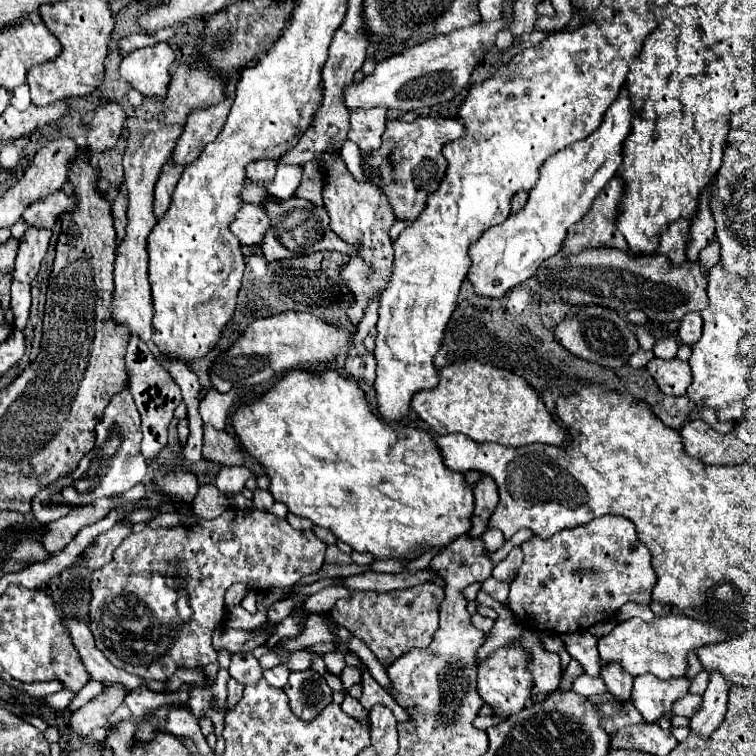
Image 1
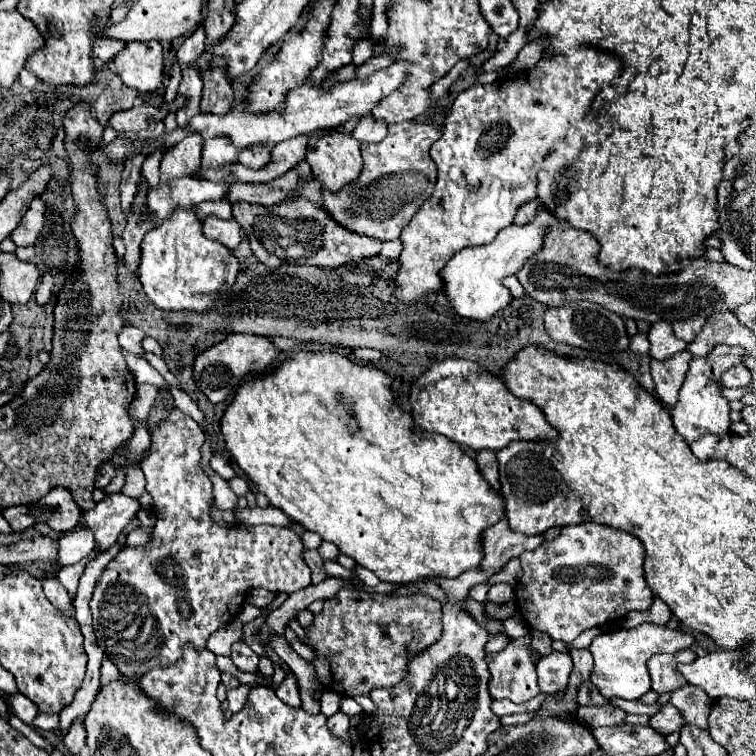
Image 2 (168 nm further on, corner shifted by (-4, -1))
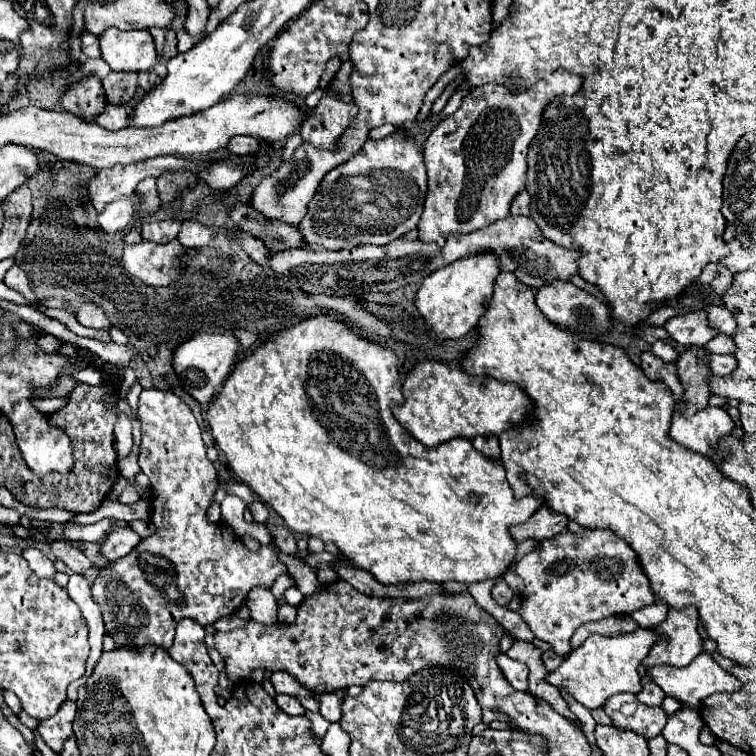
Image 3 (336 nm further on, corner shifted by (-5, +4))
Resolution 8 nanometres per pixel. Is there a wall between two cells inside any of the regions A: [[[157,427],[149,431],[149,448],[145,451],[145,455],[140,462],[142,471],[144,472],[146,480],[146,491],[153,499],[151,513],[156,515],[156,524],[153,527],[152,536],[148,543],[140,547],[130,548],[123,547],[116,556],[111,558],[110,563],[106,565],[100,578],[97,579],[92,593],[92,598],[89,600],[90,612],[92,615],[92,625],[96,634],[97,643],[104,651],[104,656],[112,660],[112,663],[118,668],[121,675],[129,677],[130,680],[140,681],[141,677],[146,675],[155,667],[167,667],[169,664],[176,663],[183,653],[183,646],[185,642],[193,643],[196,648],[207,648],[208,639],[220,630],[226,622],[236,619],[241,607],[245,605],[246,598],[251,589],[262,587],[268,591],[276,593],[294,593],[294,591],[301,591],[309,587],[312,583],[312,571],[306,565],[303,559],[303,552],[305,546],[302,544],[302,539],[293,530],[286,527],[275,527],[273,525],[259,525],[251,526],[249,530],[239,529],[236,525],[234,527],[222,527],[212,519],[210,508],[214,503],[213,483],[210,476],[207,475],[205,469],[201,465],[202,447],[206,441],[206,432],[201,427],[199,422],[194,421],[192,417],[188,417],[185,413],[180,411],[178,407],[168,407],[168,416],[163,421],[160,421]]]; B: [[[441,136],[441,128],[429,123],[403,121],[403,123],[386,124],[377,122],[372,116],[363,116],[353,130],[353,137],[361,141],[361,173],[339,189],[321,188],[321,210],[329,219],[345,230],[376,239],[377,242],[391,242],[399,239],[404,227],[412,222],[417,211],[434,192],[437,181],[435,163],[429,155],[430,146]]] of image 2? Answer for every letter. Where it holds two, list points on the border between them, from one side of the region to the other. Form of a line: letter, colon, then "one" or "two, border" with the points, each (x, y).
A: one
B: two, border (387, 124), (386, 133), (378, 142), (361, 142)

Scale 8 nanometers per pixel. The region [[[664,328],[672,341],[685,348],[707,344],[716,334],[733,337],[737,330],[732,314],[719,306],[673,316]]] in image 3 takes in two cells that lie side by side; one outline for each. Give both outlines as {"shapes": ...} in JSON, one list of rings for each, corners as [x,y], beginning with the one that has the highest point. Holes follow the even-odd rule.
{"shapes":[[[[710,306],[706,308],[709,326],[716,330],[717,334],[733,337],[736,333],[736,320],[728,312],[726,307]]],[[[706,310],[673,316],[664,324],[664,328],[672,341],[685,348],[707,344],[717,334],[716,330],[709,326]]]]}

